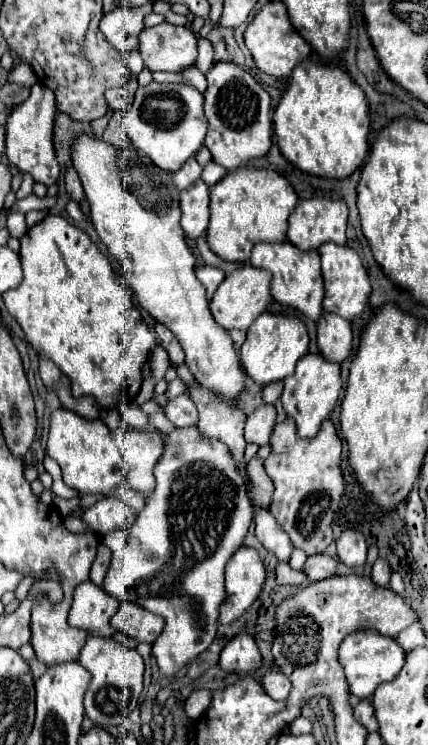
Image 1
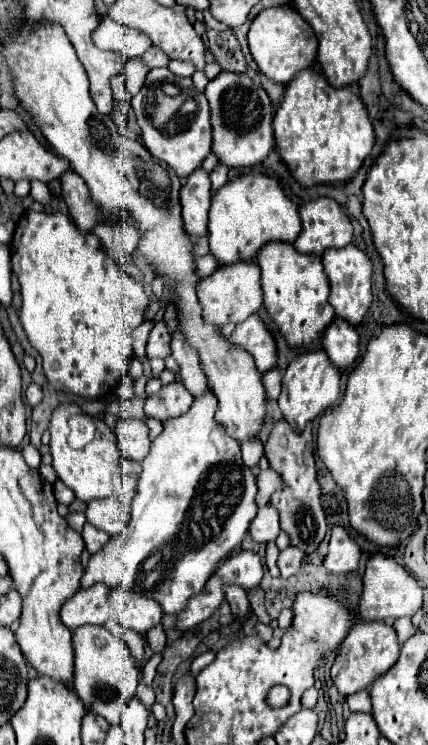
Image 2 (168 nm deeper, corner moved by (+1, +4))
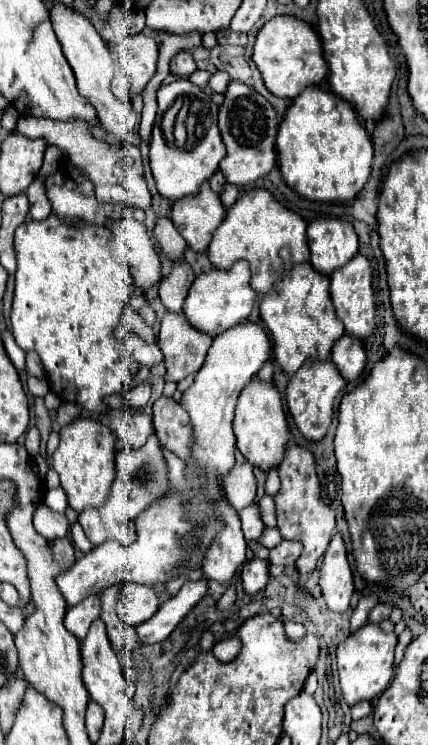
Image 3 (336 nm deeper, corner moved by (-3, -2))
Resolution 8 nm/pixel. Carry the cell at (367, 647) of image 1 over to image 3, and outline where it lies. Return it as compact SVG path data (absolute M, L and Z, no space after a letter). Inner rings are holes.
M365 624L355 634L351 634L345 642L337 646L337 668L339 668L339 684L343 698L349 706L357 702L371 700L375 694L387 688L393 676L393 652L397 644L395 632L385 632L379 624Z

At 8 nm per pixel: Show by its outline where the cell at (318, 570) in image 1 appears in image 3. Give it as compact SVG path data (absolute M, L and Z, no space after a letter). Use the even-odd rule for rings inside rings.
M283 540L281 544L277 544L275 548L269 550L269 562L291 566L299 558L299 554L301 554L299 540Z

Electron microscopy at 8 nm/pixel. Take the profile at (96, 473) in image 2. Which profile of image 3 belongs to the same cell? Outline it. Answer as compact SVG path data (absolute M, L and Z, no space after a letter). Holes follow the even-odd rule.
M77 418L61 428L61 442L53 452L53 470L61 478L61 488L67 494L67 502L73 510L99 508L117 476L115 470L115 432L93 418Z

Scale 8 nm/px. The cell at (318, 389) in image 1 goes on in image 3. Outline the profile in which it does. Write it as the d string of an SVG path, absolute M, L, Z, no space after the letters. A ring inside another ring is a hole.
M325 360L325 362L307 362L307 366L301 366L289 380L287 384L287 404L289 404L289 412L299 428L299 432L311 440L311 442L319 442L333 420L333 406L335 406L335 398L341 392L341 388L345 386L345 380L341 378L341 374L335 370L335 364Z

